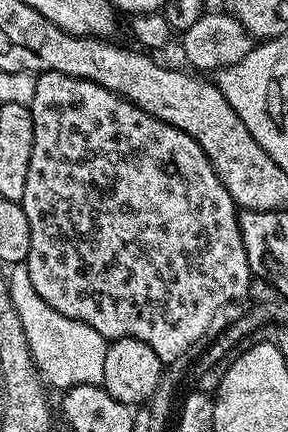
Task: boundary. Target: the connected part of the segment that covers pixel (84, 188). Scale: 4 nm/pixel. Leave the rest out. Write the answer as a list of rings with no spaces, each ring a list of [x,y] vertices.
[[[40,73],[34,78],[34,81],[35,94],[32,95],[31,101],[29,100],[29,108],[33,115],[33,155],[29,155],[29,179],[25,179],[25,195],[21,202],[25,211],[25,219],[29,219],[29,255],[25,264],[29,271],[29,279],[33,283],[33,291],[37,291],[37,295],[41,295],[41,299],[45,299],[45,303],[49,303],[49,307],[53,307],[53,311],[61,311],[61,315],[65,315],[69,319],[77,319],[89,327],[93,327],[93,331],[97,331],[107,338],[108,342],[119,341],[122,337],[141,339],[145,343],[149,343],[149,347],[153,347],[153,351],[157,351],[160,362],[175,363],[175,360],[182,353],[189,352],[202,339],[203,332],[214,323],[215,316],[230,301],[244,300],[247,297],[247,289],[252,283],[253,274],[249,267],[249,259],[245,255],[245,243],[241,239],[241,231],[239,230],[240,210],[237,208],[235,200],[229,195],[229,191],[225,191],[225,183],[221,183],[217,171],[213,171],[205,151],[201,151],[201,147],[192,137],[185,135],[185,131],[181,131],[177,127],[173,127],[169,123],[165,123],[161,119],[141,111],[141,107],[137,107],[132,101],[126,101],[121,95],[117,95],[113,91],[109,91],[92,81],[77,79],[76,77],[61,75],[60,73]]]

